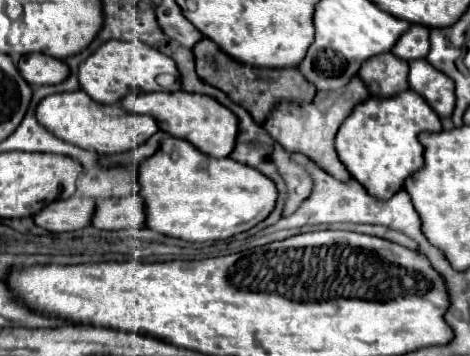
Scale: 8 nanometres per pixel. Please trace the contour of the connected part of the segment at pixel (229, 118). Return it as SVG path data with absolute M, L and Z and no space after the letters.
M183 90L181 92L151 92L151 94L135 94L135 96L123 98L123 106L131 112L149 114L157 118L163 132L183 138L183 140L191 140L201 152L209 156L227 158L235 148L239 118L229 108L213 100L211 96L191 94Z

